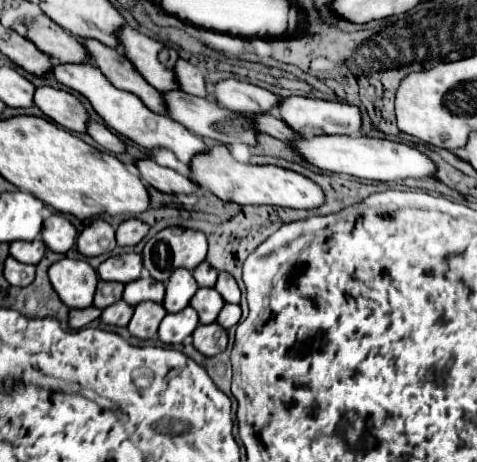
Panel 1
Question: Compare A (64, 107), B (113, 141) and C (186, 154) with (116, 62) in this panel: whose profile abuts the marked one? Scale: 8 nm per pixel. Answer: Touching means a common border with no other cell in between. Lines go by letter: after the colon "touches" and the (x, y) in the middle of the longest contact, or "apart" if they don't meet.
A: apart
B: apart
C: touches (124, 90)

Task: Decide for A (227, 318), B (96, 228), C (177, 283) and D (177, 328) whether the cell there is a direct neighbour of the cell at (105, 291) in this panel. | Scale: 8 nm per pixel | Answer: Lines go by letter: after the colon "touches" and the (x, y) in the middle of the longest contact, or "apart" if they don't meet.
A: apart
B: apart
C: apart
D: apart

